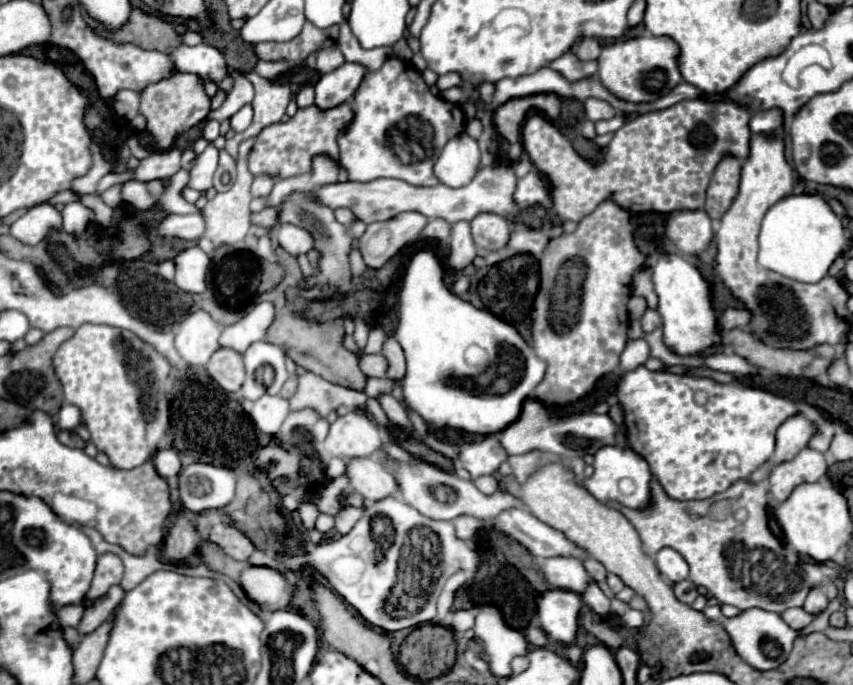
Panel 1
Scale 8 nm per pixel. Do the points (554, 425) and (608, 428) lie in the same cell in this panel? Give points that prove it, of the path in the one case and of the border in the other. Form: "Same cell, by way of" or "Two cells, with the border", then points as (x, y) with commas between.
Same cell, by way of (606, 431)

